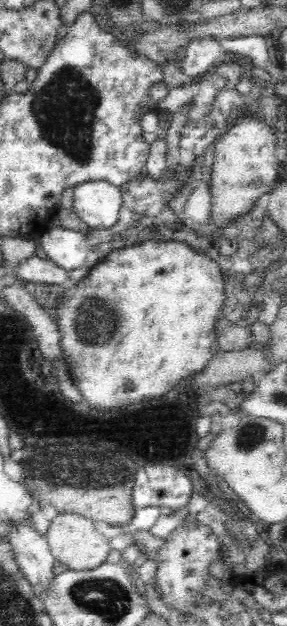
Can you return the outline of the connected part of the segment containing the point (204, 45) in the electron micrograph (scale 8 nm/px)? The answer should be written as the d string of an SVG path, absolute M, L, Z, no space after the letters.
M203 38L193 40L187 47L180 69L191 79L207 73L215 65L216 59L223 53L217 40Z

